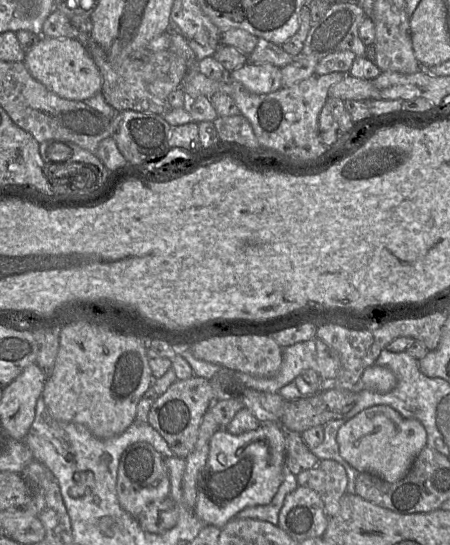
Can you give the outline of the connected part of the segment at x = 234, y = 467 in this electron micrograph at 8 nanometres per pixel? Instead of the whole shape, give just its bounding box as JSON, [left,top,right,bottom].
[196,423,286,529]

